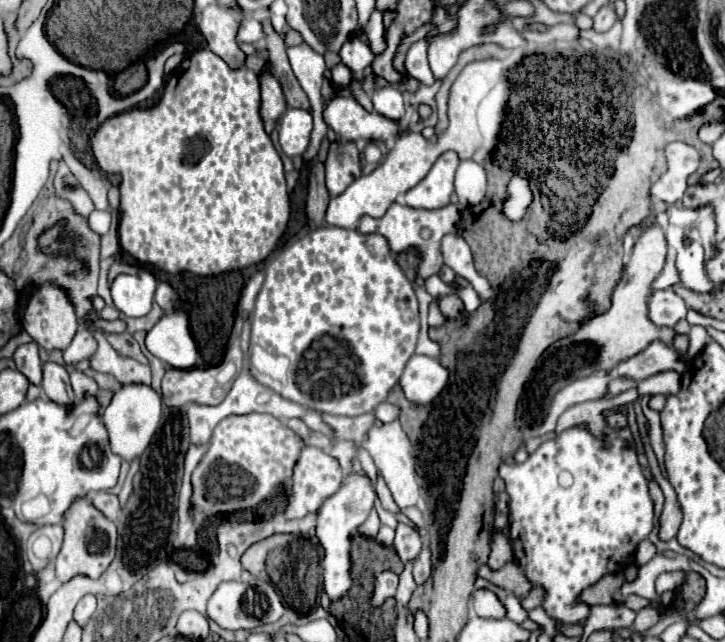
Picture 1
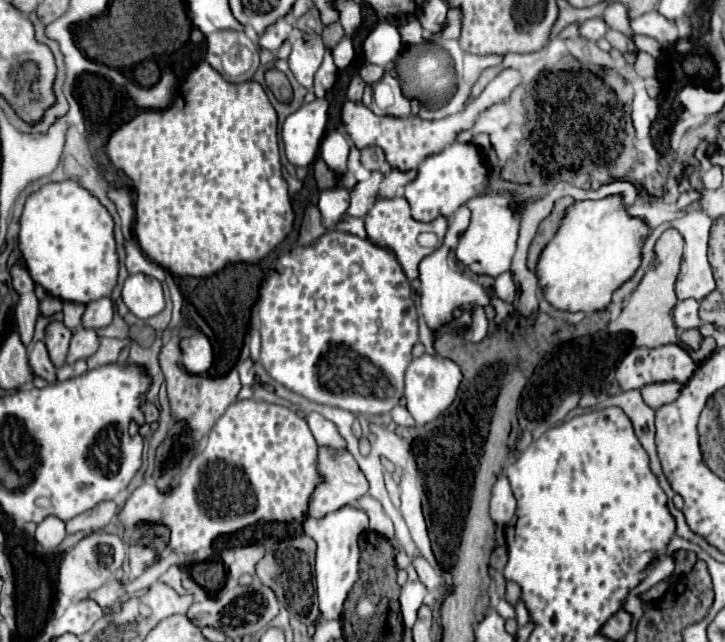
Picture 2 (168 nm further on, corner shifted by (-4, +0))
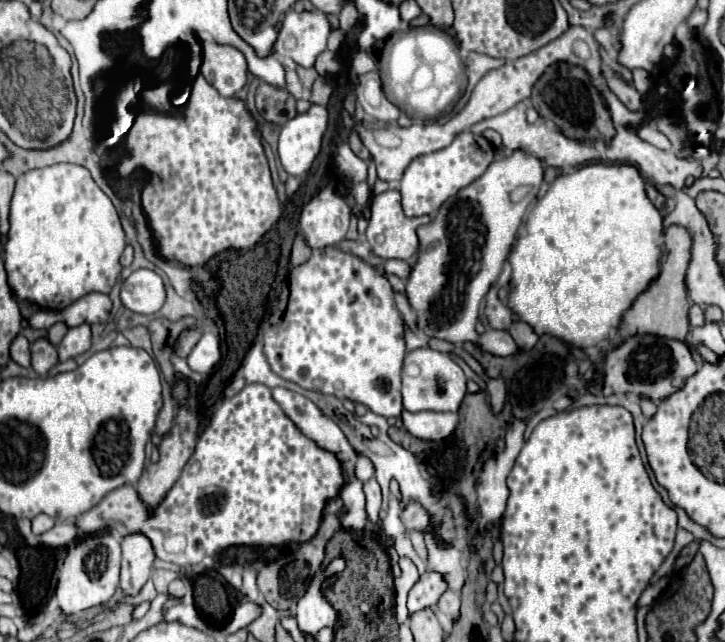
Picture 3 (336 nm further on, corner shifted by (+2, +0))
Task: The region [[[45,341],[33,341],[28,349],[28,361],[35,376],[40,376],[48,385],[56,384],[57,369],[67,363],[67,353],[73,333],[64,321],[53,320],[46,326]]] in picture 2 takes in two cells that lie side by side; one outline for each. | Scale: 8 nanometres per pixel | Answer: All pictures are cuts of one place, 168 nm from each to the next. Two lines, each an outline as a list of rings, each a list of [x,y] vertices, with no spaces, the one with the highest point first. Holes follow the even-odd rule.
[[[53,320],[46,326],[45,334],[45,346],[50,360],[57,369],[60,369],[67,363],[67,353],[73,333],[64,325],[64,321]]]
[[[33,341],[28,349],[28,361],[30,362],[31,371],[35,376],[40,376],[48,385],[56,384],[57,367],[50,360],[50,355],[45,346],[45,341]]]

